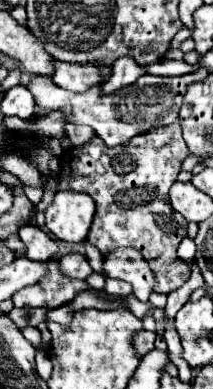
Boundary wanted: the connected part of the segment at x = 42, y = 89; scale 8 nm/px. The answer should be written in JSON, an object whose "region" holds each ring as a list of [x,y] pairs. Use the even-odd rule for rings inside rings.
{"region":[[[143,75],[133,87],[133,97],[129,99],[113,99],[109,95],[101,95],[101,87],[91,87],[85,93],[71,93],[53,83],[49,77],[33,77],[29,81],[29,91],[35,97],[35,103],[39,105],[41,113],[61,111],[65,123],[77,123],[77,125],[89,125],[97,137],[105,141],[107,147],[115,147],[117,143],[129,141],[133,135],[145,133],[153,127],[169,125],[177,121],[177,111],[181,107],[181,95],[185,95],[185,87],[191,83],[191,75],[183,77],[151,77]],[[137,85],[147,85],[139,89]],[[161,101],[161,103],[159,103]]]}

